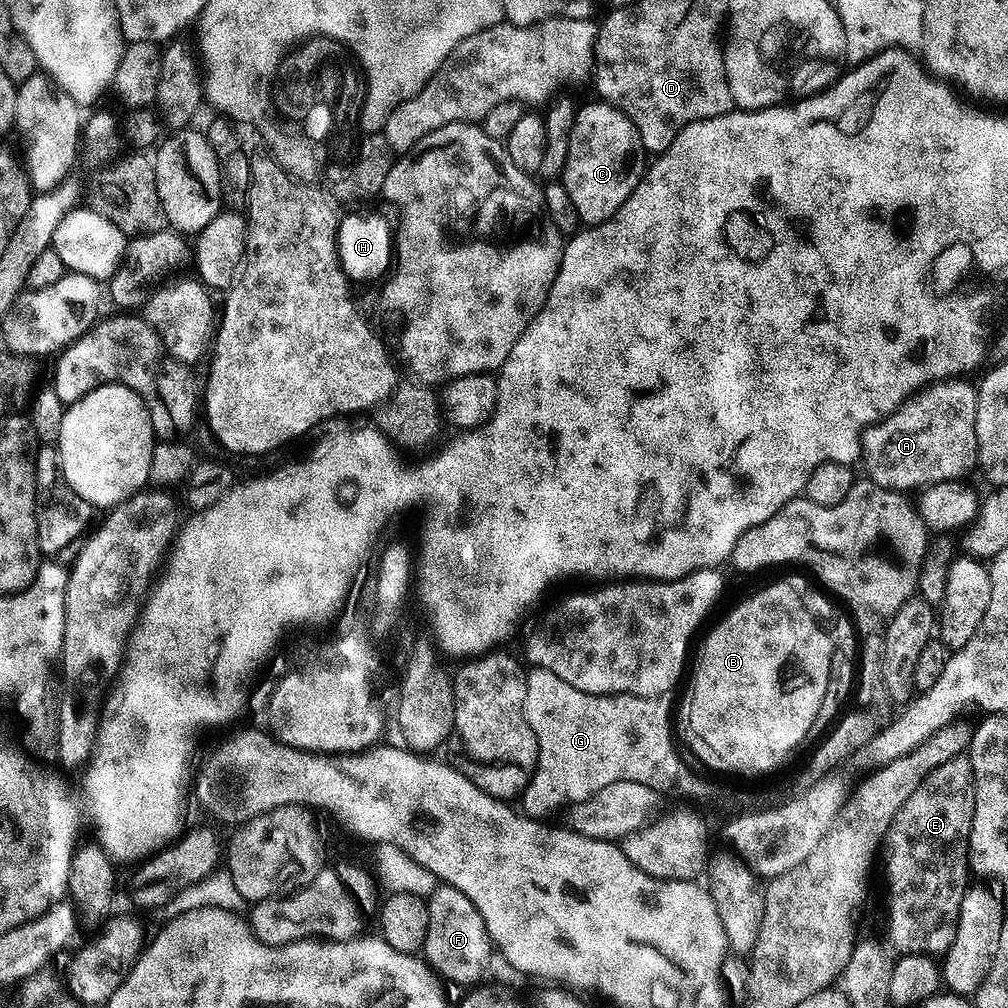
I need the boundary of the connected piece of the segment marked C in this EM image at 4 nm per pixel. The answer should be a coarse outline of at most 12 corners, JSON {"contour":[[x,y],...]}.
{"contour":[[581,103],[558,177],[584,226],[610,219],[646,167],[634,122]]}

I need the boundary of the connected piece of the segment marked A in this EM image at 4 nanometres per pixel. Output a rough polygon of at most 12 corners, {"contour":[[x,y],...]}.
{"contour":[[949,378],[864,429],[867,479],[907,493],[978,464],[976,388]]}

